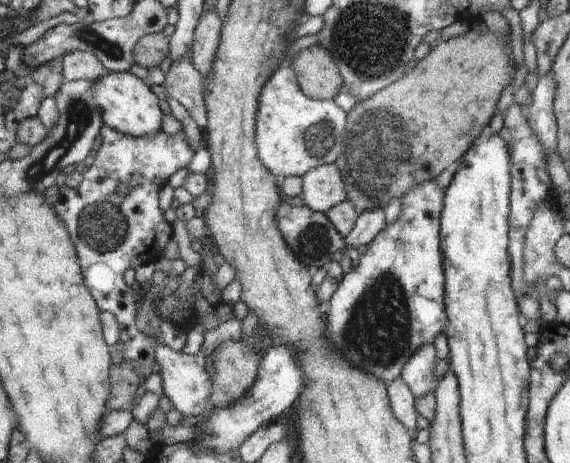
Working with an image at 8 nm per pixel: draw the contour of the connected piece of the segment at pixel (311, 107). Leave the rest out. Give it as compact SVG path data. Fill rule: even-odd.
M288 65L278 67L260 91L255 143L262 164L277 178L303 177L317 166L332 164L345 149L347 112L332 99L306 96Z

